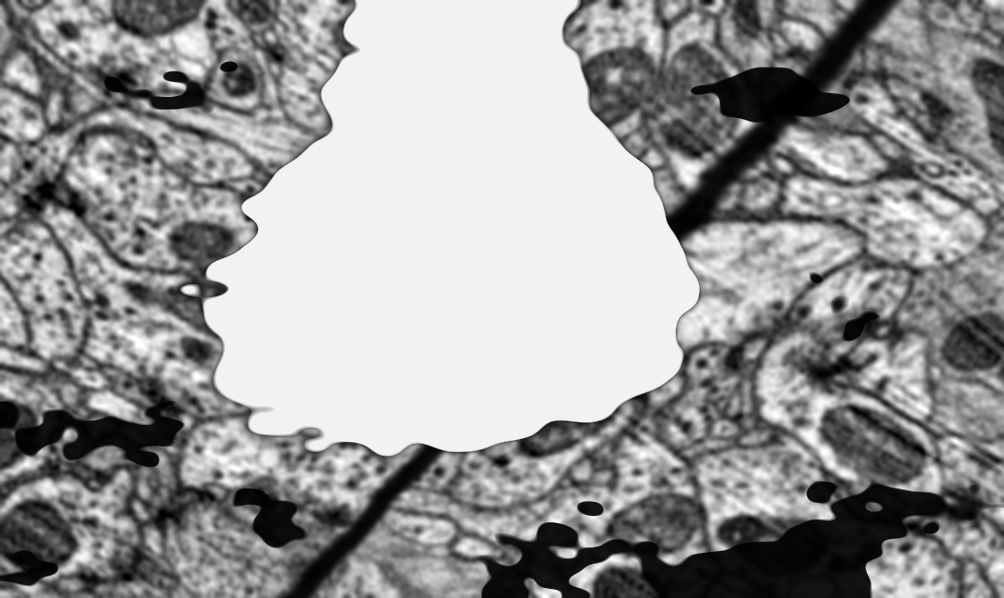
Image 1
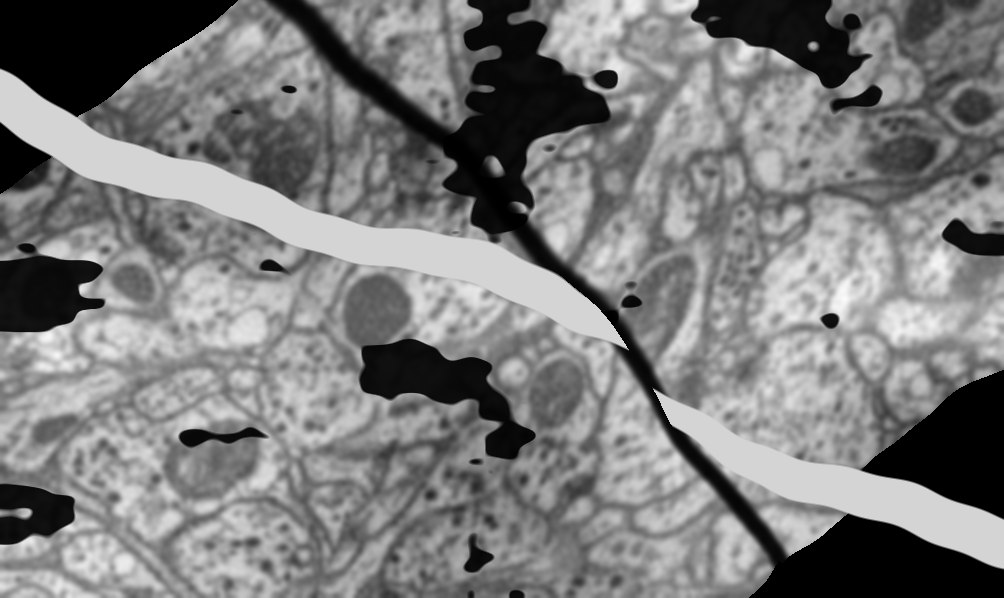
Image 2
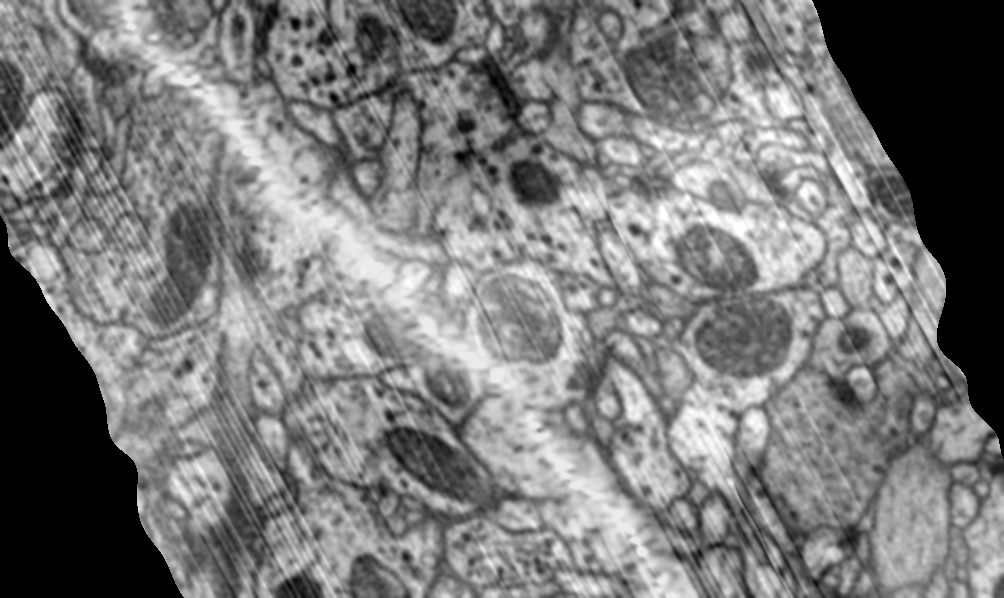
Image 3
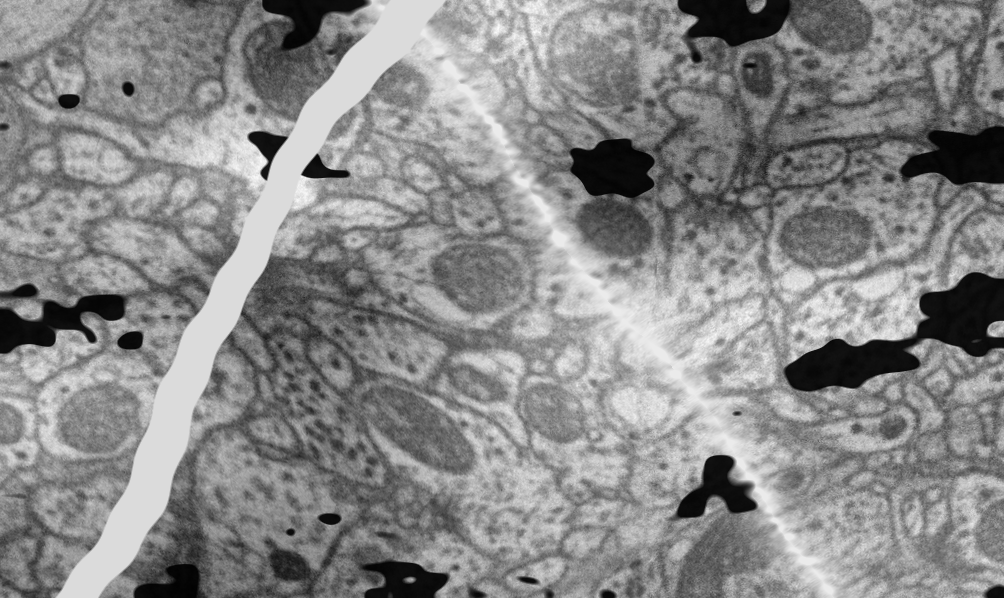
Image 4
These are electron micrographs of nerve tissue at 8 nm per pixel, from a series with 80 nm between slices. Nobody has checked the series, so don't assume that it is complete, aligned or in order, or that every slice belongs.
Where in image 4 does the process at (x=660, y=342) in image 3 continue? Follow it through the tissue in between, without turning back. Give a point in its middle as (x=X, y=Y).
(x=386, y=151)

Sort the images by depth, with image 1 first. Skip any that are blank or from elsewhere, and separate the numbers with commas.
1, 3, 4, 2

